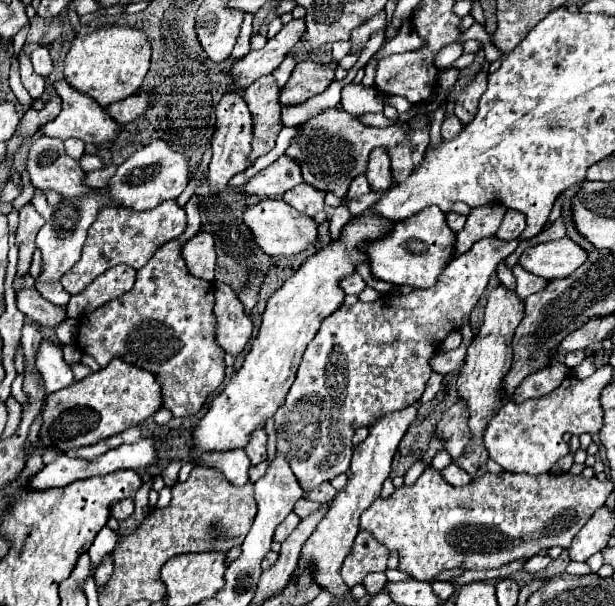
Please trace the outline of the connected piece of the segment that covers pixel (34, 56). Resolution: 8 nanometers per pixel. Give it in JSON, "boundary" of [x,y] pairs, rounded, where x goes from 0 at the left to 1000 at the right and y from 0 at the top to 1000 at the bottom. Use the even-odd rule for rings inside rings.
{"boundary":[[[62,76],[52,89],[49,89],[49,99],[55,106],[55,119],[65,122],[65,125],[78,125],[85,116],[88,116],[88,106],[81,99],[81,89],[78,89],[78,79],[75,76]]]}

